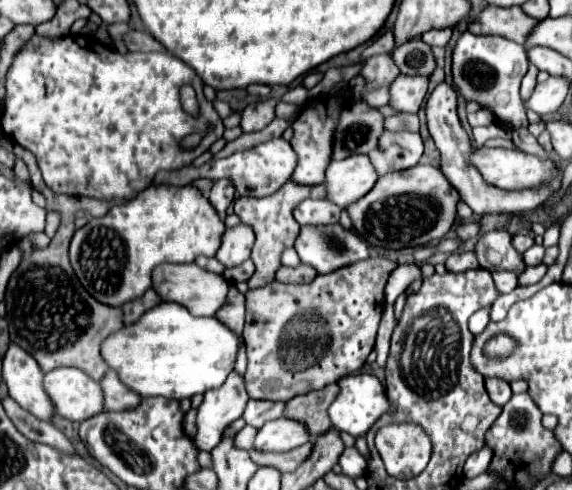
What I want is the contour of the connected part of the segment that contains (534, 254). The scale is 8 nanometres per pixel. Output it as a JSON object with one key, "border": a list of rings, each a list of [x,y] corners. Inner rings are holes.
{"border":[[[532,245],[522,257],[524,257],[524,263],[526,263],[526,265],[538,265],[538,263],[542,263],[544,245]]]}

